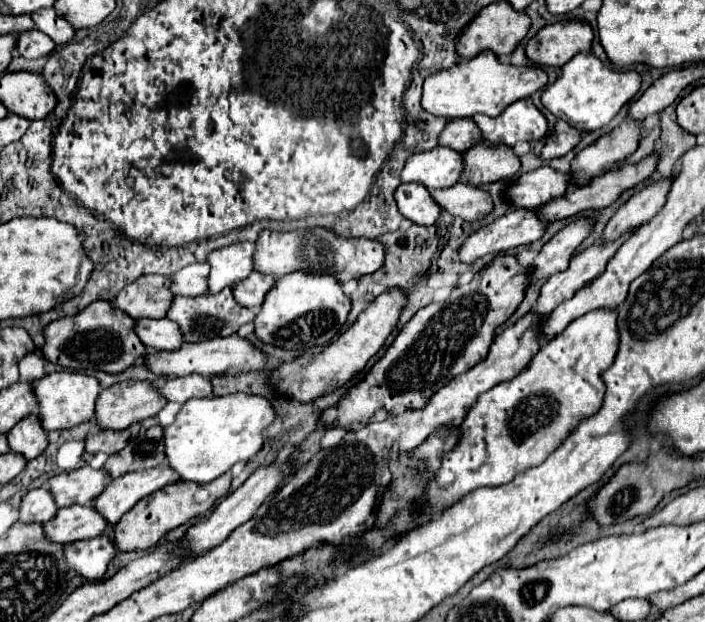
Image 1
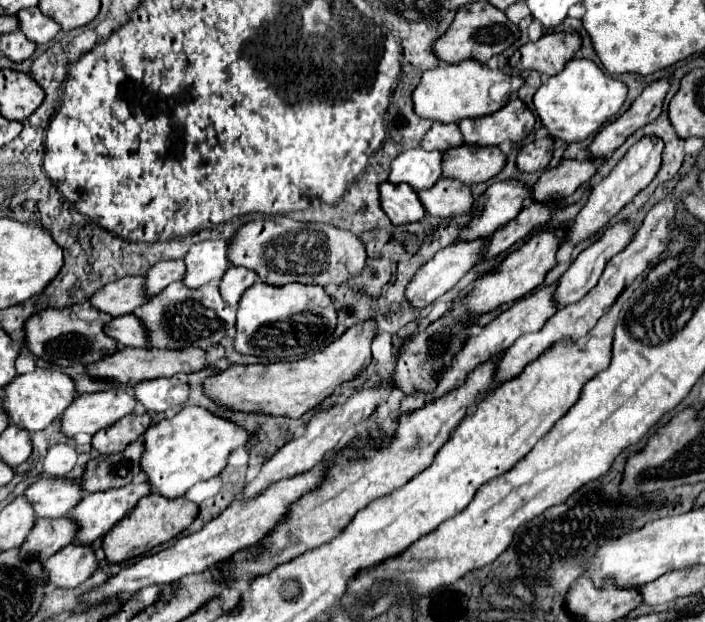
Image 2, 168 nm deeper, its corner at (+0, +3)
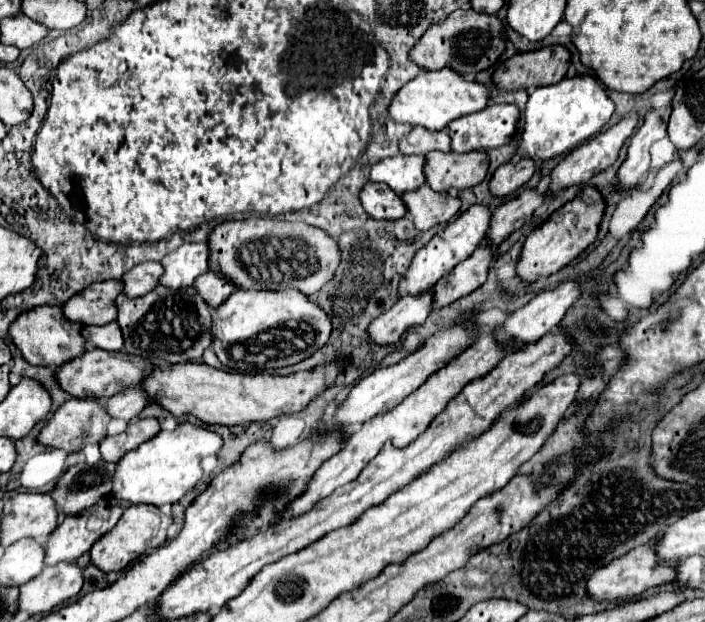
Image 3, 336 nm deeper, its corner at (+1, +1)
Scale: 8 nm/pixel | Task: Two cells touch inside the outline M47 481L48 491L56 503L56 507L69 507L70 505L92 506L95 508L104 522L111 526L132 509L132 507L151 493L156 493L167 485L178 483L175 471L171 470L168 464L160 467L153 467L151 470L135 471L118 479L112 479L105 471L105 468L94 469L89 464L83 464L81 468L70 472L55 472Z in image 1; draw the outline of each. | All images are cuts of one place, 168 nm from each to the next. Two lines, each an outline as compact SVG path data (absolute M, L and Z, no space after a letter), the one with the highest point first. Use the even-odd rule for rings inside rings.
M85 463L73 471L53 474L47 486L58 508L70 505L92 506L103 488L112 481L105 468L94 469Z
M168 464L135 471L109 481L93 501L92 507L103 517L104 522L114 526L140 499L178 481L175 471Z

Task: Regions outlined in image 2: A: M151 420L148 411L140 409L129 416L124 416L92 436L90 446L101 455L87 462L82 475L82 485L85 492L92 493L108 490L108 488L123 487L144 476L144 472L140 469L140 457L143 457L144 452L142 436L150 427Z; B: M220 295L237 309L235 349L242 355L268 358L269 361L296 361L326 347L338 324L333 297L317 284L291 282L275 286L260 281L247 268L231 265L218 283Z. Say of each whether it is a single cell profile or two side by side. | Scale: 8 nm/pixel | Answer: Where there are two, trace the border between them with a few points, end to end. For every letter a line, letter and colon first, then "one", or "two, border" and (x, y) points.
A: two, border (141, 437), (137, 437), (121, 451), (103, 453), (101, 455)
B: two, border (259, 281), (253, 283), (239, 297), (237, 309)

